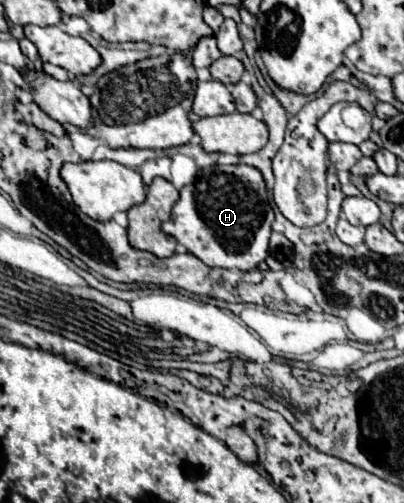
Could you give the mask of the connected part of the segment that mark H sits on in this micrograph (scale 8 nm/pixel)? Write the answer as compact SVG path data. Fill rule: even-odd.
M236 164L200 170L196 180L180 190L172 218L162 224L162 230L208 266L254 270L268 256L272 222L274 212L262 174L254 166Z

